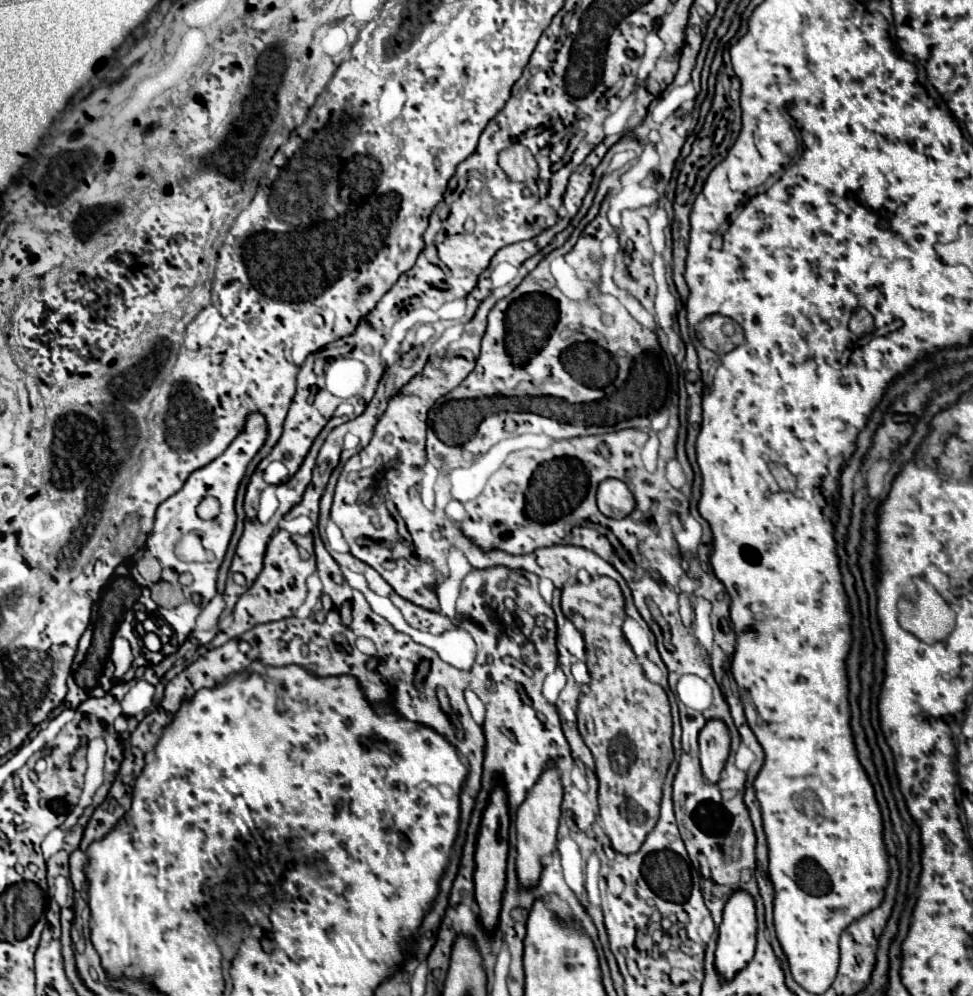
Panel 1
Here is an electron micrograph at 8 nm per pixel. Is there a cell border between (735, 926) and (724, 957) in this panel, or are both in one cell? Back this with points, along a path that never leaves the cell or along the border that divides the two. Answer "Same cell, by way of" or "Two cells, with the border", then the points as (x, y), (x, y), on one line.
Same cell, by way of (736, 942)

